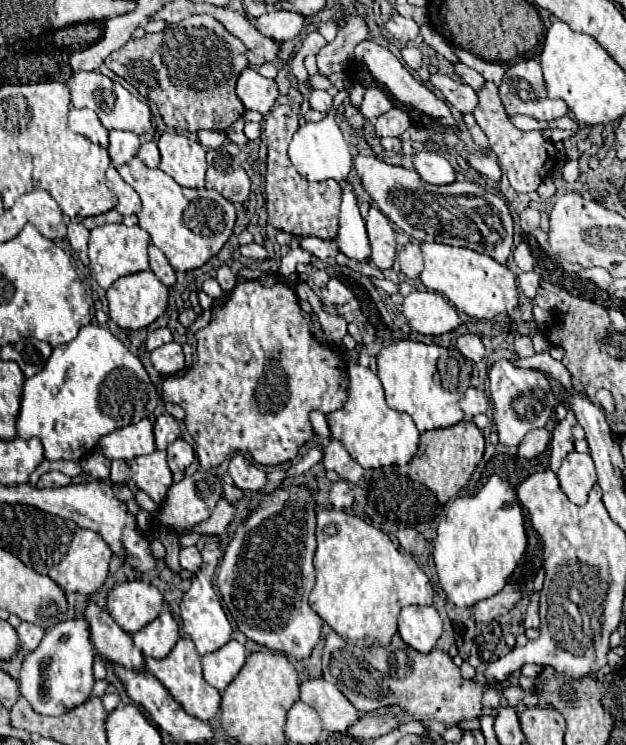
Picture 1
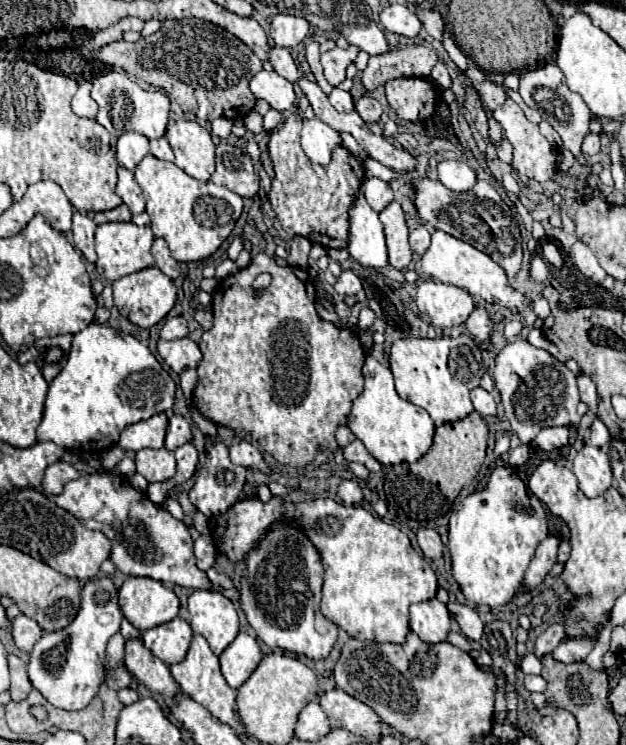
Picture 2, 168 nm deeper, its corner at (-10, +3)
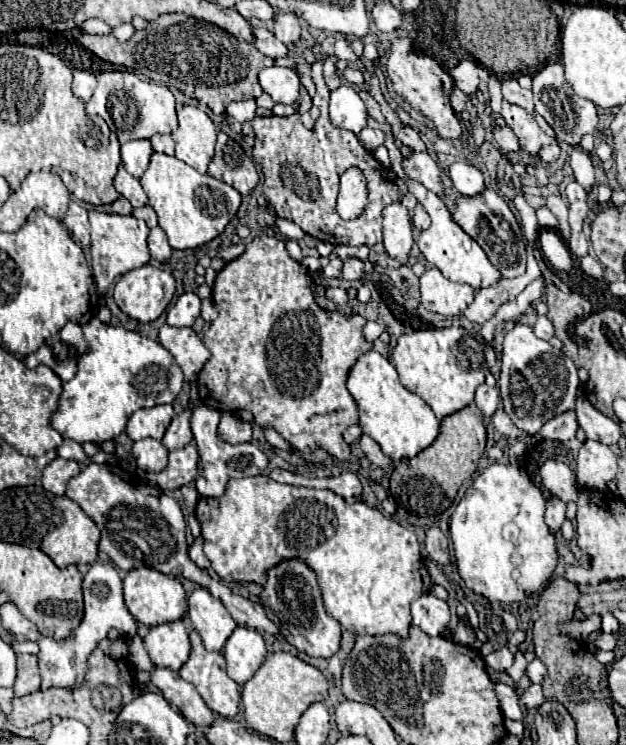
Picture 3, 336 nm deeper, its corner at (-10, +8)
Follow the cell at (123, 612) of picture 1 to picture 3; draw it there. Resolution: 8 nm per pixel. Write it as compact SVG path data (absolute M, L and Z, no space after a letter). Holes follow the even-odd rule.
M137 568L131 570L125 580L123 580L123 592L125 592L125 604L131 612L131 616L145 624L145 626L155 626L163 622L173 622L183 618L187 604L185 604L185 590L177 578L165 576L153 568Z

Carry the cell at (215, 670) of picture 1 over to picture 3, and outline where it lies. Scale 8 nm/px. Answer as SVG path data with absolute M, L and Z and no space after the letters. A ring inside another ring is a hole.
M237 626L223 648L223 656L227 660L227 674L237 684L245 684L265 660L265 642L261 632Z

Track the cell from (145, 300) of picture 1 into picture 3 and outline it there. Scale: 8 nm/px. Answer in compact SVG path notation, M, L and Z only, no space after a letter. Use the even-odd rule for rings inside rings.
M145 264L145 266L139 266L119 278L119 282L115 284L115 302L131 318L135 318L139 322L153 322L165 312L175 291L176 281L171 270L157 268L153 264Z

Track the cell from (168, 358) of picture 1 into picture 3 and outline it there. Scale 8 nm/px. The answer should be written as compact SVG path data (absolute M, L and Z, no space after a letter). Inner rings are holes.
M165 324L159 330L159 342L173 354L175 362L185 374L185 380L189 382L197 380L197 374L211 356L191 328L173 328Z

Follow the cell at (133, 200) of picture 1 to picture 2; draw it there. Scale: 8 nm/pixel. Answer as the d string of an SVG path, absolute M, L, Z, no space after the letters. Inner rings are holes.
M119 167L119 181L117 181L117 195L123 199L123 203L131 209L133 215L143 213L145 211L145 199L143 199L143 191L137 185L135 177L131 171Z

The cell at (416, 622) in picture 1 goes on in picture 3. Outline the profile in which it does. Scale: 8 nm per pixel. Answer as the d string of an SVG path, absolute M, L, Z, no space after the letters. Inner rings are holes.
M423 594L411 604L411 616L427 636L441 636L449 624L449 606L433 594Z

